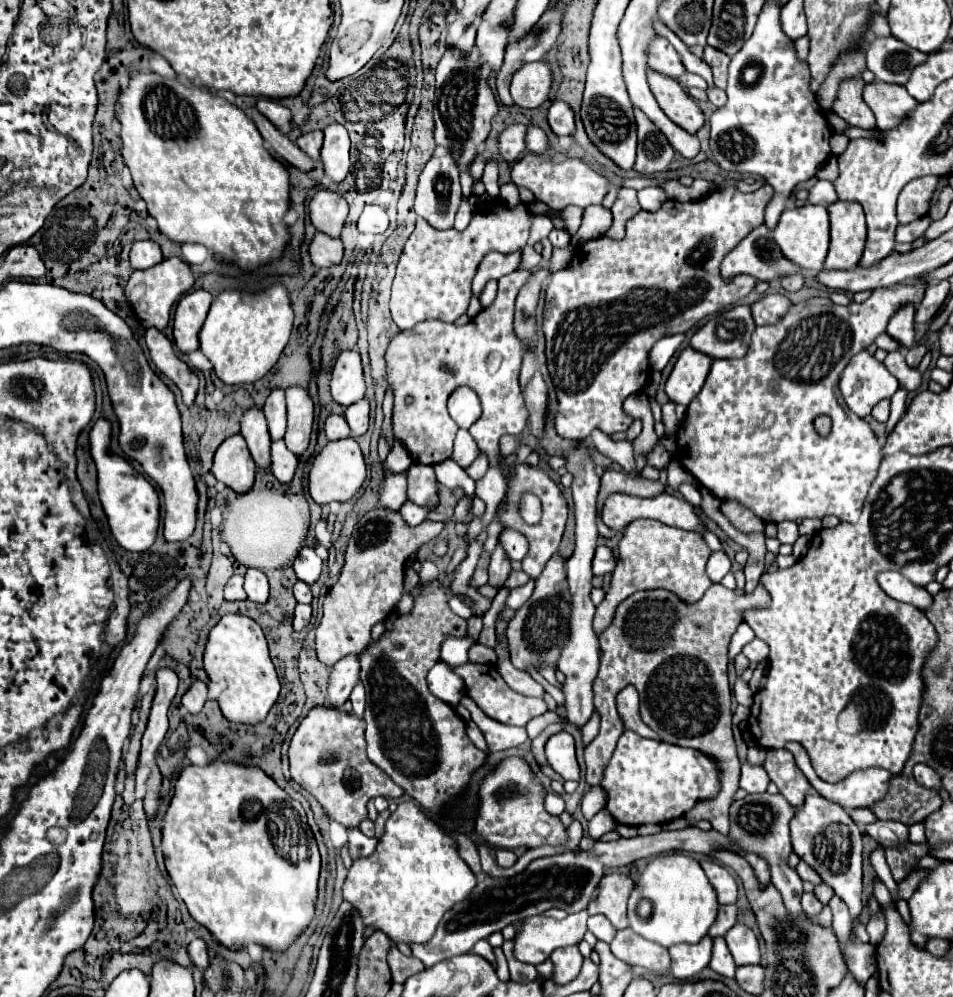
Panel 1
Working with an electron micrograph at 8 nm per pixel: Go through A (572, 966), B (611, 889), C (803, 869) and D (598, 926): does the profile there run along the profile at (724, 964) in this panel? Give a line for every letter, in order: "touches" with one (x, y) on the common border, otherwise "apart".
A: apart
B: apart
C: apart
D: apart

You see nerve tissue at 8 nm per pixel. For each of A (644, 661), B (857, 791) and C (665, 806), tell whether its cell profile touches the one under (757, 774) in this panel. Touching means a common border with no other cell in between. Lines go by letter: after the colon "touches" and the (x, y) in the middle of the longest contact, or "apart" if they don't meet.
A: touches (740, 775)
B: apart
C: apart

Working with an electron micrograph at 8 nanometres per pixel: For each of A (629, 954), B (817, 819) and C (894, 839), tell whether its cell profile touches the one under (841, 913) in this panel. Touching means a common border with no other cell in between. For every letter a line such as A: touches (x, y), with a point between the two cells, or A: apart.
A: apart
B: touches (844, 904)
C: apart

